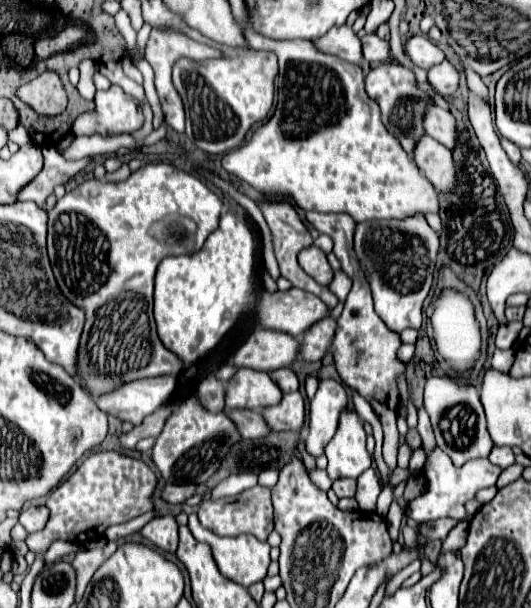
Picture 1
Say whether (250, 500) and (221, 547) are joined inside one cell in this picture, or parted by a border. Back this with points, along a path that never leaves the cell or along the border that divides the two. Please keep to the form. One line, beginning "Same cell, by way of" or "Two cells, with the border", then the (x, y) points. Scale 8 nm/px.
Two cells, with the border (197, 513), (200, 522), (206, 528), (212, 529), (212, 532), (215, 532), (218, 536), (236, 537), (248, 533), (256, 536), (258, 540), (267, 541)

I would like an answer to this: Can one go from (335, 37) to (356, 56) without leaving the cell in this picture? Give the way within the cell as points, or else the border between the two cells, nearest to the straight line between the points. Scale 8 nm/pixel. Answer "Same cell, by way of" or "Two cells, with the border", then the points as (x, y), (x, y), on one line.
Same cell, by way of (348, 45)

